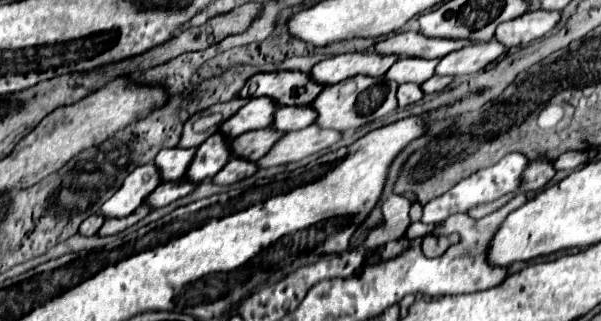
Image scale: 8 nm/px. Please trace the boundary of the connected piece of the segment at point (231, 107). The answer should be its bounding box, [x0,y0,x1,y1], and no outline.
[200,98,248,120]

